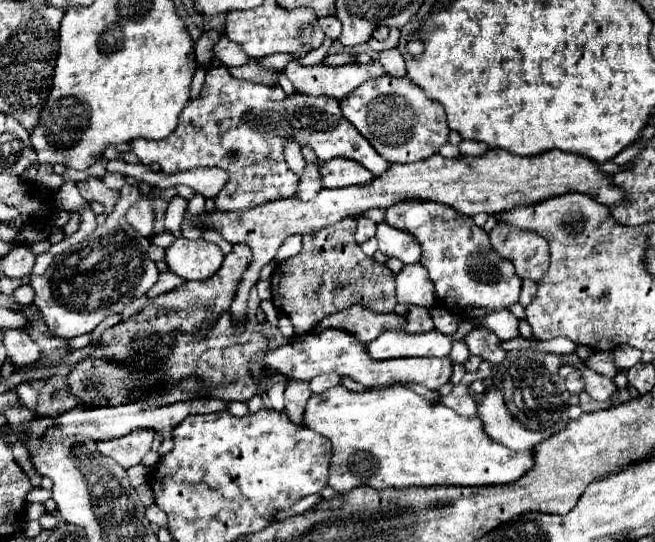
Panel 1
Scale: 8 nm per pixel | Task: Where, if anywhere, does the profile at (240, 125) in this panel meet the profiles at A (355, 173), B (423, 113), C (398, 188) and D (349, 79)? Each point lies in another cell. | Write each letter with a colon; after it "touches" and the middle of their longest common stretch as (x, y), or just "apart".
A: touches (354, 161)
B: touches (362, 135)
C: touches (255, 206)
D: touches (318, 96)

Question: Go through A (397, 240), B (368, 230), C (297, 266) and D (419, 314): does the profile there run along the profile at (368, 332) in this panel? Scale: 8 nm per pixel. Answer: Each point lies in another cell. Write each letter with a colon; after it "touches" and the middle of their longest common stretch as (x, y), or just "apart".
A: apart
B: apart
C: touches (350, 306)
D: touches (402, 317)

